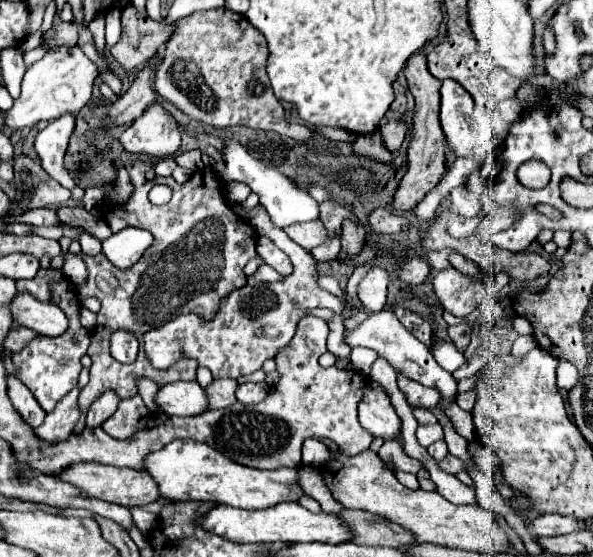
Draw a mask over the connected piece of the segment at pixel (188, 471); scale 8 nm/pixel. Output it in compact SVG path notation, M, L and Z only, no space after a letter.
M173 440L165 448L145 458L147 472L159 484L161 496L169 500L205 500L243 510L263 510L281 502L297 502L303 496L297 472L299 468L257 470L229 460L215 448L197 440Z

